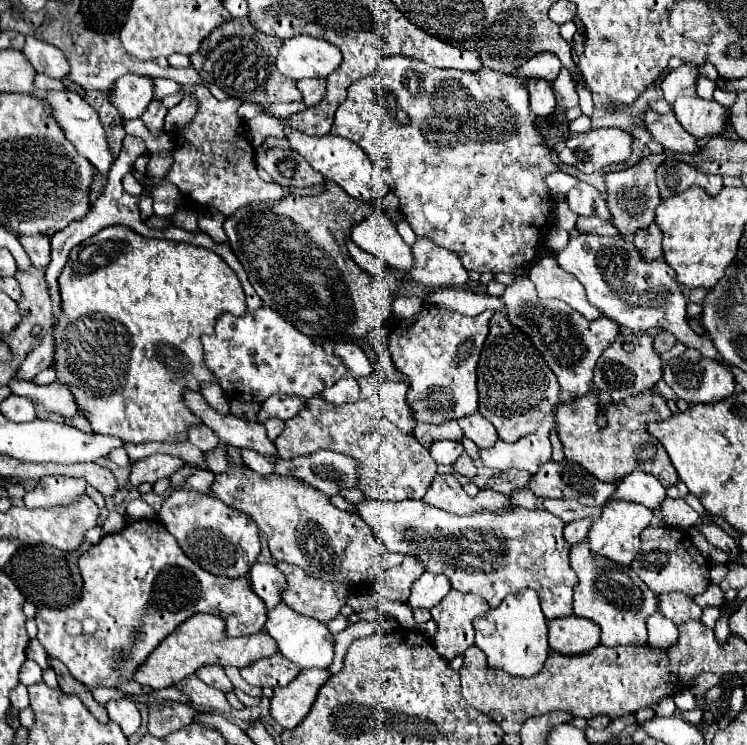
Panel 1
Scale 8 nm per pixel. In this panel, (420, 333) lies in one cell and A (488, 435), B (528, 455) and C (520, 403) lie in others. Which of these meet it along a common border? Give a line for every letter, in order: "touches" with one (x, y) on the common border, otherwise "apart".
A: touches (467, 415)
B: apart
C: touches (478, 360)

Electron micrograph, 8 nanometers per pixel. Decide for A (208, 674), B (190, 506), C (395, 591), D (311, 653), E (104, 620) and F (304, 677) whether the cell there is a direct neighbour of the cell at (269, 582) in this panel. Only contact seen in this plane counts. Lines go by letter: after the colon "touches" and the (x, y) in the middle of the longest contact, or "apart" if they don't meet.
A: apart
B: touches (251, 567)
C: apart
D: touches (275, 606)
E: touches (257, 594)
F: apart

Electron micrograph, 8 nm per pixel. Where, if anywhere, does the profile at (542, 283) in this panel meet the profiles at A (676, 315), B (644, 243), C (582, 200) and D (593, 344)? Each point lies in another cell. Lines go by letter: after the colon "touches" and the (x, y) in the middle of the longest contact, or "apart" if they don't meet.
A: touches (580, 283)
B: apart
C: apart
D: touches (562, 301)

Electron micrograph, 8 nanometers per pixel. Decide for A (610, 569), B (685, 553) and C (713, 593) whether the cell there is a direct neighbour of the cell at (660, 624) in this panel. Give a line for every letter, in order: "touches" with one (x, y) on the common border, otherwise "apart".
A: touches (646, 626)
B: apart
C: apart

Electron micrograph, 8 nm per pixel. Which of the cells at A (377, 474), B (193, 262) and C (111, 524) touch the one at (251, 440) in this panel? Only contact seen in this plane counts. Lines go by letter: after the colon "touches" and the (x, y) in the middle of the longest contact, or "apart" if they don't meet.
A: touches (276, 449)
B: touches (189, 407)
C: apart

